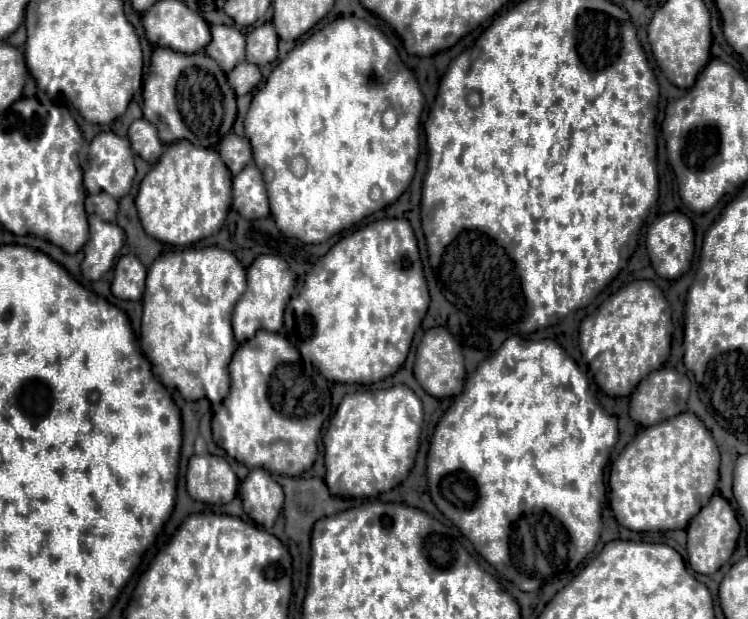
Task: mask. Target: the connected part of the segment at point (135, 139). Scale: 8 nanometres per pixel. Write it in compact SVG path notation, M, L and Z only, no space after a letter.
M134 120L128 128L128 138L132 142L132 150L142 156L146 162L154 164L162 154L162 142L158 138L156 126L148 124L148 120Z

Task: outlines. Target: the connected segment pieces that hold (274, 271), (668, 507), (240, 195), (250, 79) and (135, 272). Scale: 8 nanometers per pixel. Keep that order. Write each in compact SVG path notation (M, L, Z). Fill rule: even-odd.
M274 254L258 256L252 262L252 266L248 268L248 288L246 288L244 296L238 300L234 314L232 314L234 338L238 342L244 342L244 340L250 340L258 330L278 332L282 328L284 308L294 290L294 282L296 282L296 274L290 270L290 266L286 264L284 258L274 256Z
M692 412L640 430L610 466L610 508L616 520L634 532L678 530L708 504L718 484L720 454L712 434Z
M248 164L244 172L234 176L232 208L236 208L236 212L248 220L264 218L270 214L266 184L256 164Z
M240 62L240 64L236 64L236 68L232 72L228 72L228 82L234 88L236 96L244 96L244 94L252 92L260 80L262 80L262 74L256 64Z
M126 254L118 260L114 268L112 294L122 300L140 300L144 292L146 268L134 254Z

